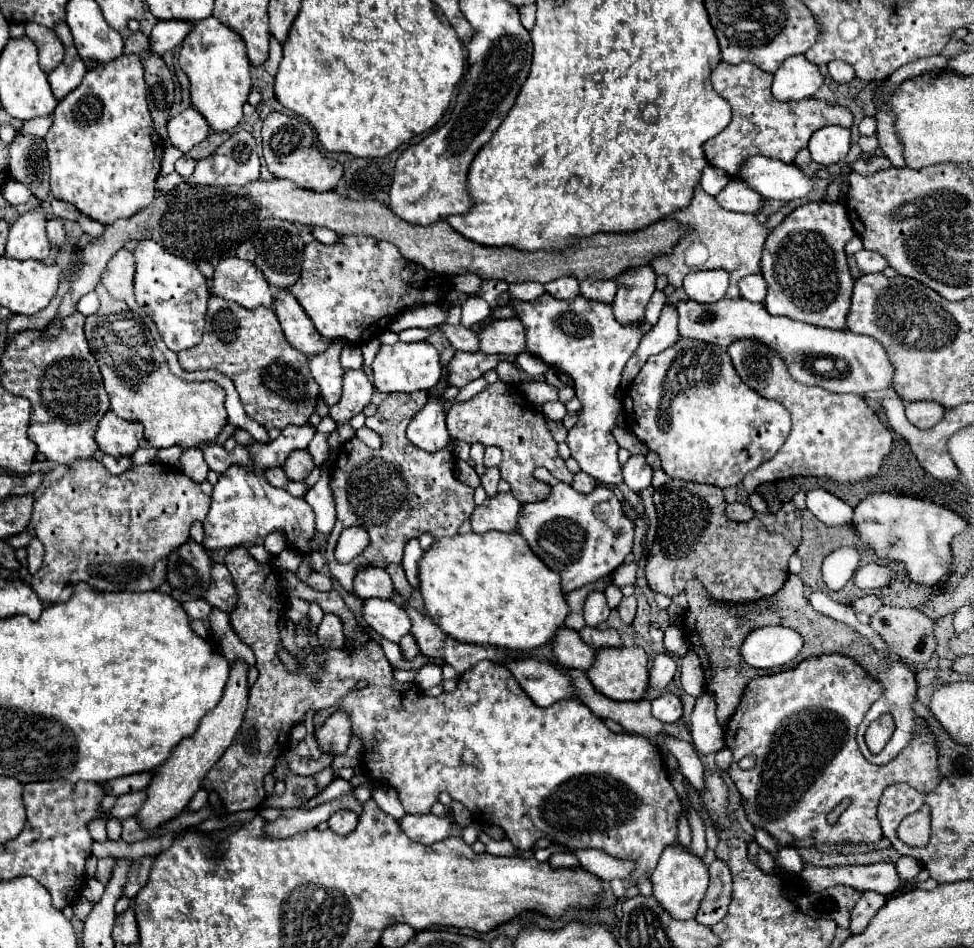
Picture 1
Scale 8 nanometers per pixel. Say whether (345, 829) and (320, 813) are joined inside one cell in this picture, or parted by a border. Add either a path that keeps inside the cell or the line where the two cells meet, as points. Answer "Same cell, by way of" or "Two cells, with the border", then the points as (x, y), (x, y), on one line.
Two cells, with the border (327, 822), (332, 817), (332, 814), (338, 813), (339, 811), (350, 811), (351, 813), (356, 813), (359, 817)

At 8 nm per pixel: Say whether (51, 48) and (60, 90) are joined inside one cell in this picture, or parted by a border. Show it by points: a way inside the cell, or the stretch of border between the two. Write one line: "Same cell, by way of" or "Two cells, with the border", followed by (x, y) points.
Two cells, with the border (47, 75), (50, 74), (50, 72), (53, 72), (62, 63), (62, 60), (65, 56), (64, 46)

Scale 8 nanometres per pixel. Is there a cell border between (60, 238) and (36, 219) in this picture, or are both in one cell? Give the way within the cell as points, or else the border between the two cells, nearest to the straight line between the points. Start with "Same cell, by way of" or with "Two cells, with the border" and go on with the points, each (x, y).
Two cells, with the border (47, 219), (46, 234), (48, 240), (52, 243), (53, 246)

